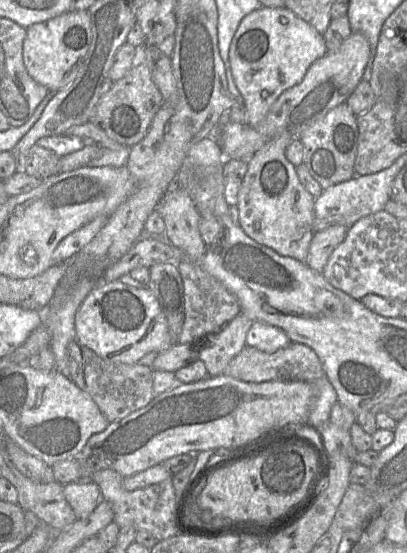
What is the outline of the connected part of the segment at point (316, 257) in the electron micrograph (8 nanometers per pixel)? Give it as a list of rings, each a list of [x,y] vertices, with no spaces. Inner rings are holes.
[[[334,225],[315,232],[305,264],[312,270],[322,273],[332,252],[345,240],[348,227]]]

